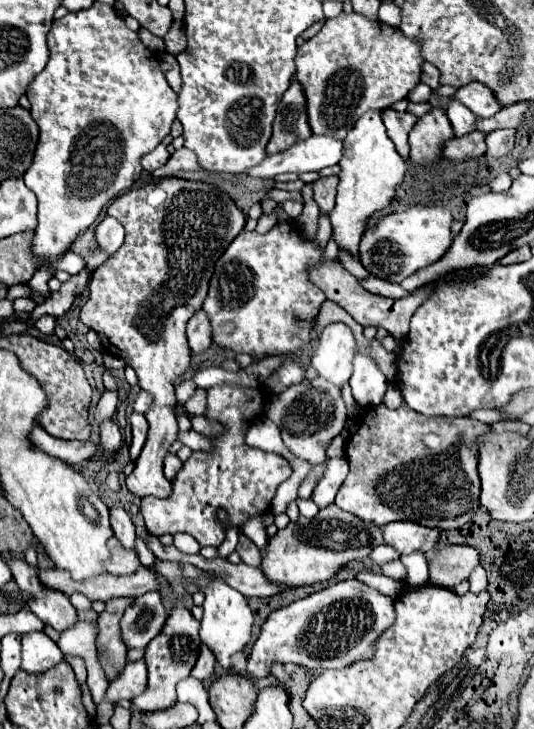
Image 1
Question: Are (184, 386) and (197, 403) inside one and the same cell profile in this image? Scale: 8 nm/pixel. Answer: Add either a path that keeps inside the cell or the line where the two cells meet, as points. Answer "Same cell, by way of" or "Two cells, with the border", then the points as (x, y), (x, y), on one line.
Two cells, with the border (185, 405), (189, 401), (189, 398), (191, 398), (191, 396), (193, 396), (193, 394), (197, 391), (198, 387)

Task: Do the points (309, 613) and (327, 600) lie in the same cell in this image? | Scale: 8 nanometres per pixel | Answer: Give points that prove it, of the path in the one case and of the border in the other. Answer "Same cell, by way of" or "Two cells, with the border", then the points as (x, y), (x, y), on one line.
Same cell, by way of (318, 605)

